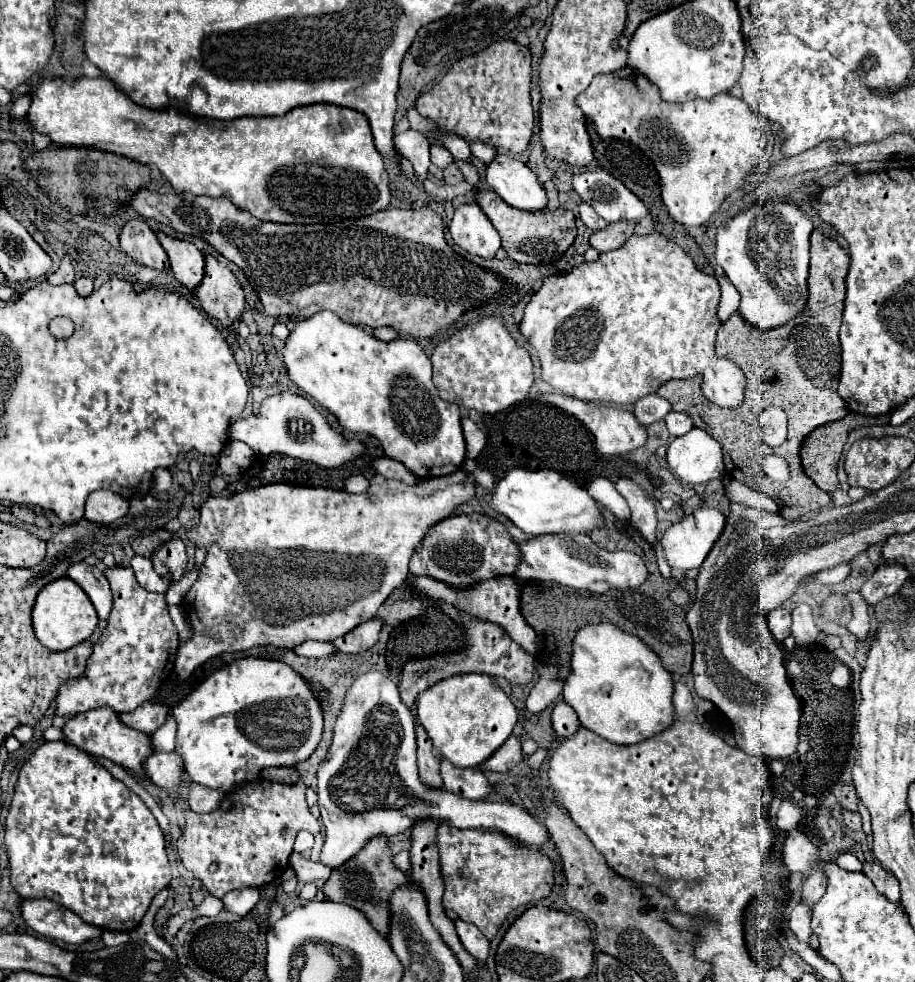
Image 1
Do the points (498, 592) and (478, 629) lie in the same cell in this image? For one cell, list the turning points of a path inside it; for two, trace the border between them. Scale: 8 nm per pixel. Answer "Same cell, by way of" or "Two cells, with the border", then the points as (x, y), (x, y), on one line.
Two cells, with the border (456, 608), (467, 611), (468, 614), (472, 613), (479, 619), (501, 625), (516, 643)

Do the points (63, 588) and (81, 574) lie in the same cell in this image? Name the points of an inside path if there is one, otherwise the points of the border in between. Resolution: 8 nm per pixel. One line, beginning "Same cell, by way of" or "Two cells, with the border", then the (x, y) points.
Two cells, with the border (67, 576), (75, 581), (89, 596), (91, 603), (97, 610), (101, 623)

